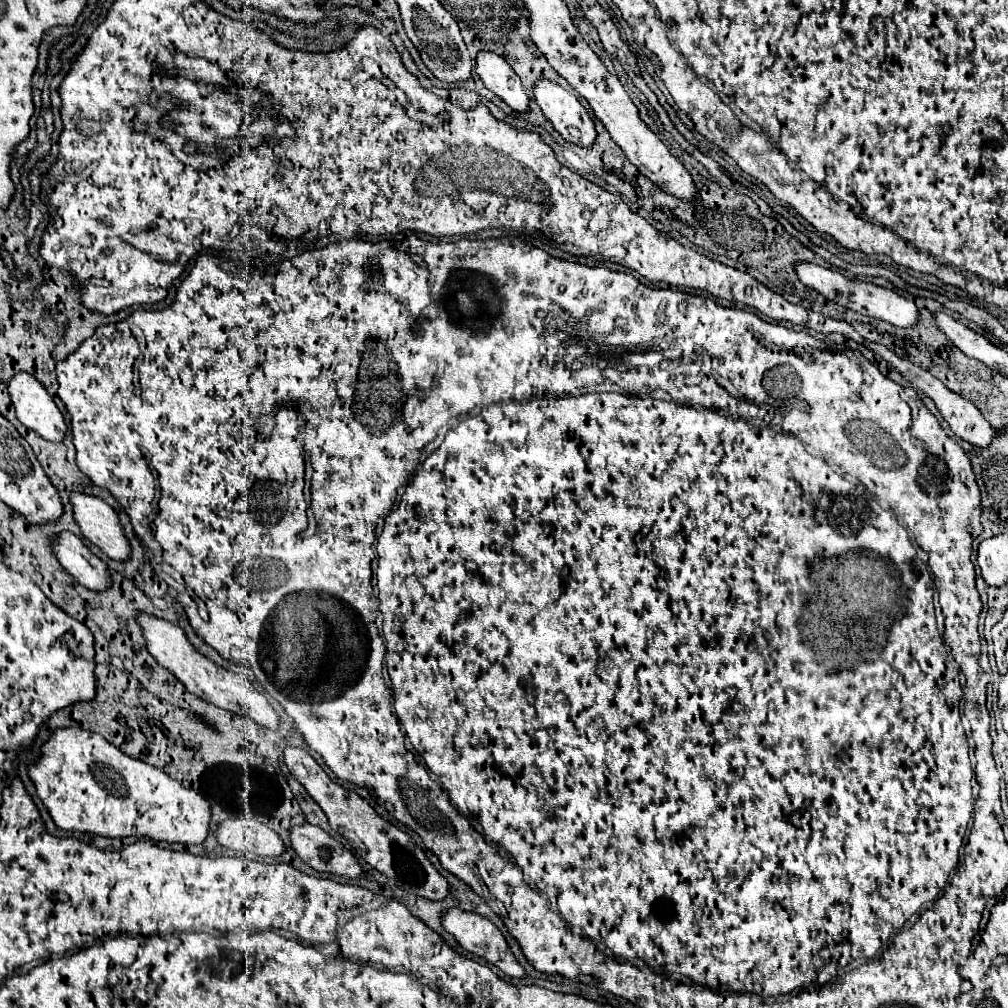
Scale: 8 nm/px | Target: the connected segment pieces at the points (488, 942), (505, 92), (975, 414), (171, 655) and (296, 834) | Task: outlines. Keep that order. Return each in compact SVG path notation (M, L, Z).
M454 907L454 909L448 909L446 913L442 913L440 921L442 921L442 927L444 927L444 929L458 941L458 945L460 945L462 949L466 949L468 953L474 953L474 955L486 959L488 963L492 963L492 965L496 965L500 971L504 971L508 977L522 977L522 975L524 975L524 969L516 963L512 951L510 951L508 945L506 945L504 935L502 935L502 933L496 929L496 925L494 925L492 921L488 921L486 917L480 917L480 915L476 915L476 913L462 911L462 909L456 909L456 907Z
M478 51L474 71L478 73L486 89L496 93L514 111L528 111L530 97L524 91L520 77L512 71L504 57L492 51Z
M874 343L874 353L880 355L884 361L888 361L888 363L890 363L890 365L892 365L892 367L894 367L894 369L914 387L914 389L926 393L926 395L934 401L934 405L938 407L938 411L942 413L944 421L950 425L950 429L954 431L954 435L958 435L960 439L964 439L964 441L968 441L968 443L972 443L972 445L978 445L978 447L990 445L990 441L992 441L992 437L994 437L994 431L992 431L990 423L982 417L982 413L980 413L968 399L956 395L954 391L950 391L948 387L944 387L942 381L938 381L936 377L932 377L928 371L924 371L922 367L912 365L912 363L906 361L906 359L900 359L892 349L888 349L888 347L880 345L880 343Z
M142 611L136 613L136 623L140 625L140 629L144 633L146 647L150 651L150 655L164 669L168 669L192 695L198 695L200 699L204 699L204 701L208 701L208 703L212 703L216 707L222 707L226 711L232 711L232 713L238 713L238 715L250 715L262 727L268 727L268 729L278 727L278 715L270 707L266 695L256 691L256 687L244 675L226 671L226 669L218 667L216 663L212 663L210 659L206 659L204 655L200 655L188 643L184 631L178 625L168 623L164 619L160 619L160 617L154 617L154 615L146 615Z
M304 823L292 827L290 847L306 865L320 873L330 873L348 879L356 879L362 875L360 863L354 853L316 825Z

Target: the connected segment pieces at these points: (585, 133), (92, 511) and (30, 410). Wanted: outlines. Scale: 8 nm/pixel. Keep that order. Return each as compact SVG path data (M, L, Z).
M538 79L532 87L532 93L544 117L566 141L580 147L588 147L594 143L594 121L574 93L548 79Z
M72 493L70 505L74 511L74 521L78 523L82 535L94 543L106 557L114 561L126 561L130 555L128 541L124 539L124 531L118 523L118 515L110 505L102 499Z
M26 371L16 373L8 381L8 395L16 417L22 425L36 431L46 441L62 441L66 435L66 423L44 385Z

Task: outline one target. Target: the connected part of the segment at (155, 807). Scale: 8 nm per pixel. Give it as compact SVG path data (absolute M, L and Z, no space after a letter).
M80 727L52 731L48 741L40 747L40 757L28 765L28 777L32 779L38 797L48 809L52 821L62 831L94 833L102 837L136 835L136 837L150 837L156 841L184 843L184 845L202 843L208 835L210 807L208 803L204 803L202 795L182 787L180 783L164 775L164 771L124 755L102 735L84 731Z

